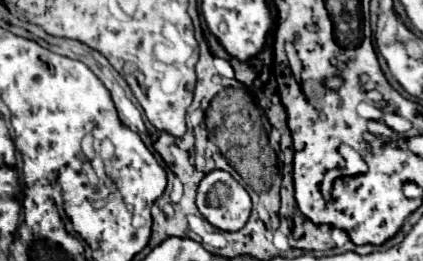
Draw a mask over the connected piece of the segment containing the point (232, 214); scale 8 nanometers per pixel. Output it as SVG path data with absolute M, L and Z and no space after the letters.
M225 170L209 172L197 188L199 212L219 230L241 230L251 214L247 190Z

